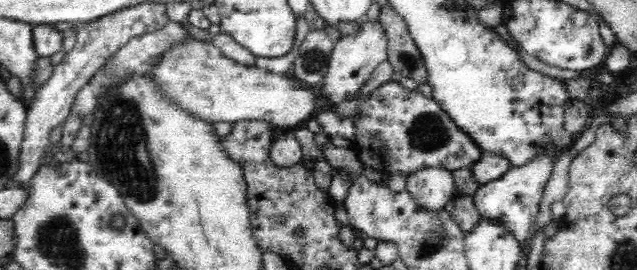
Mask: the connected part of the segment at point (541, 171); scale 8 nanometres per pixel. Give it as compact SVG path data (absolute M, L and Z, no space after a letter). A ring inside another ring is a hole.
M547 146L538 158L523 165L512 166L501 178L479 185L472 196L476 211L487 219L497 219L515 234L521 246L525 246L523 242L531 238L531 230L535 226L535 216L539 214L542 194L556 160L556 149Z

